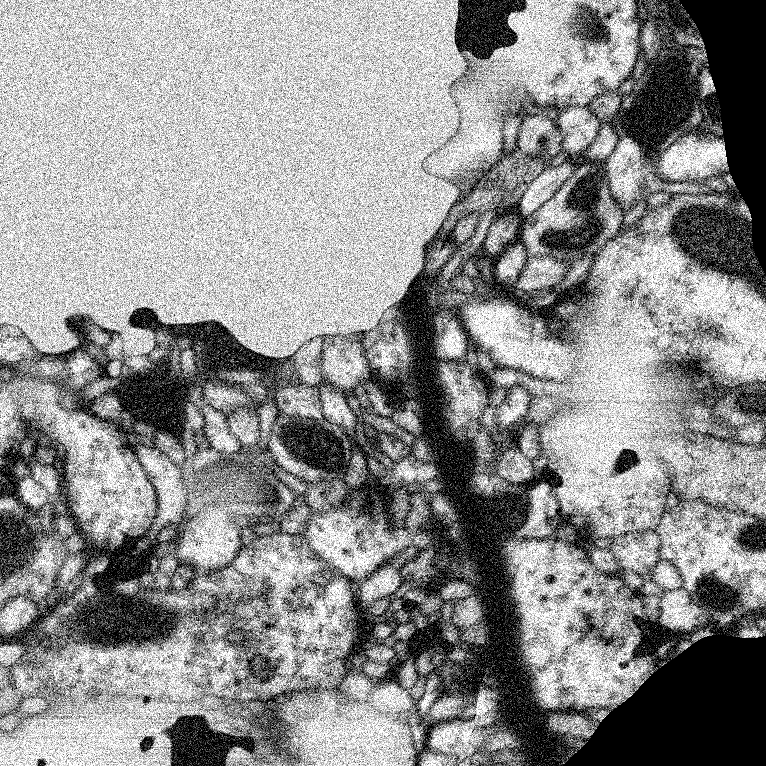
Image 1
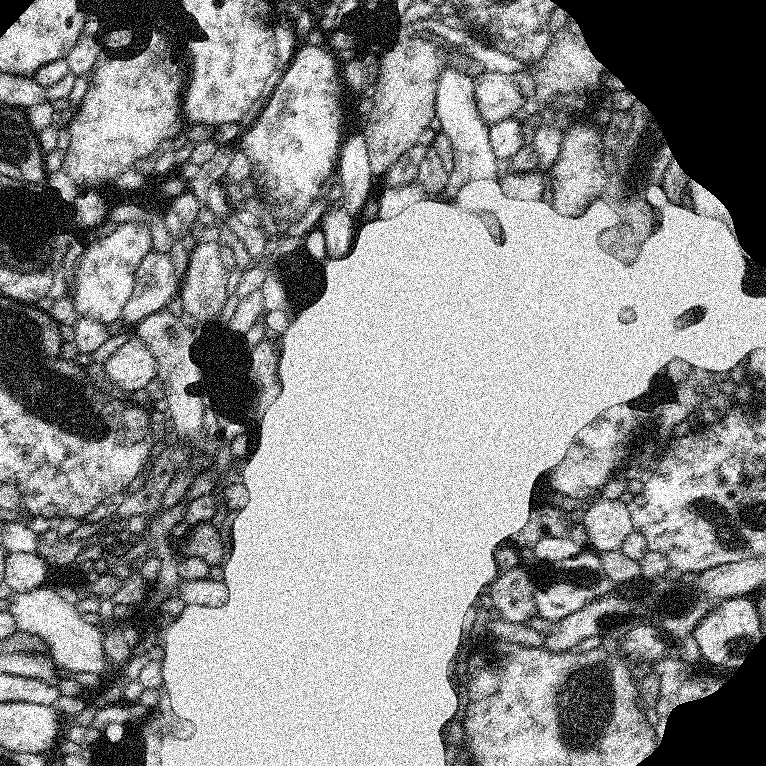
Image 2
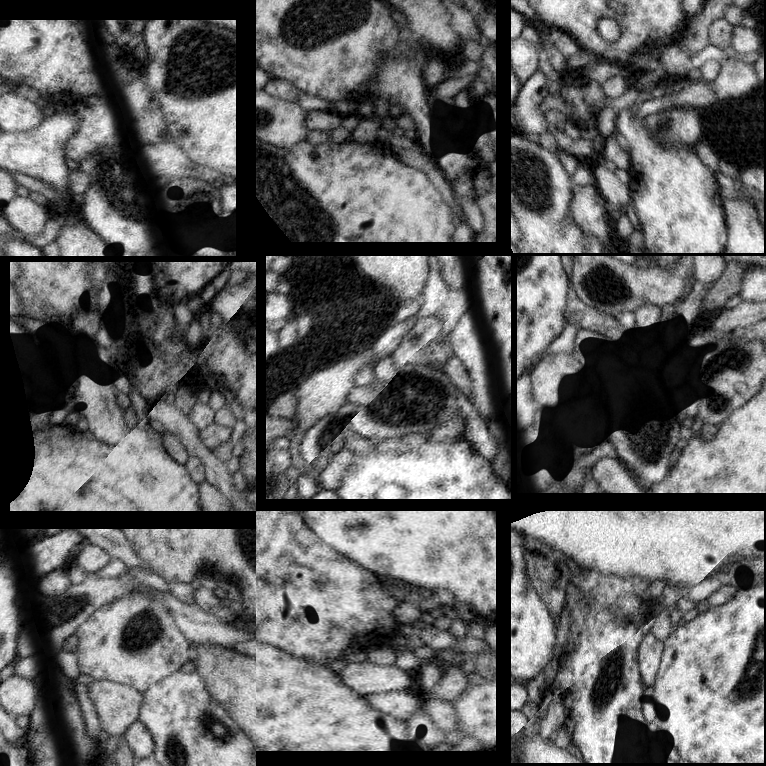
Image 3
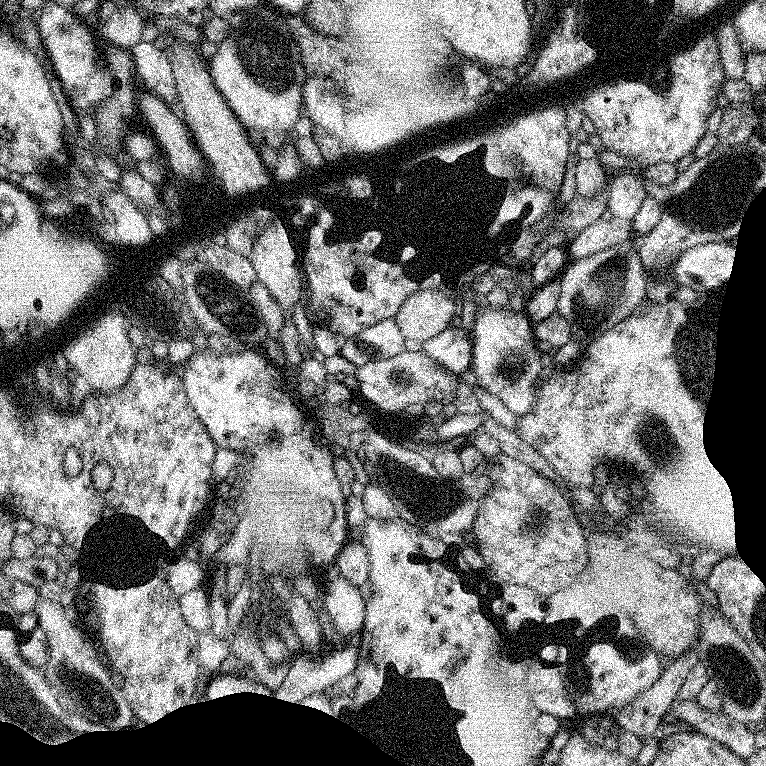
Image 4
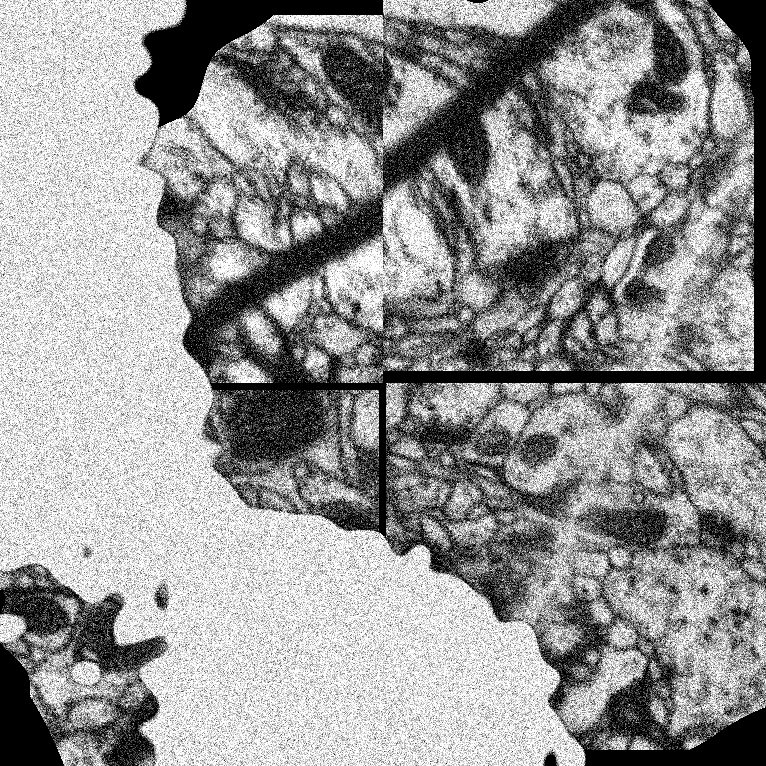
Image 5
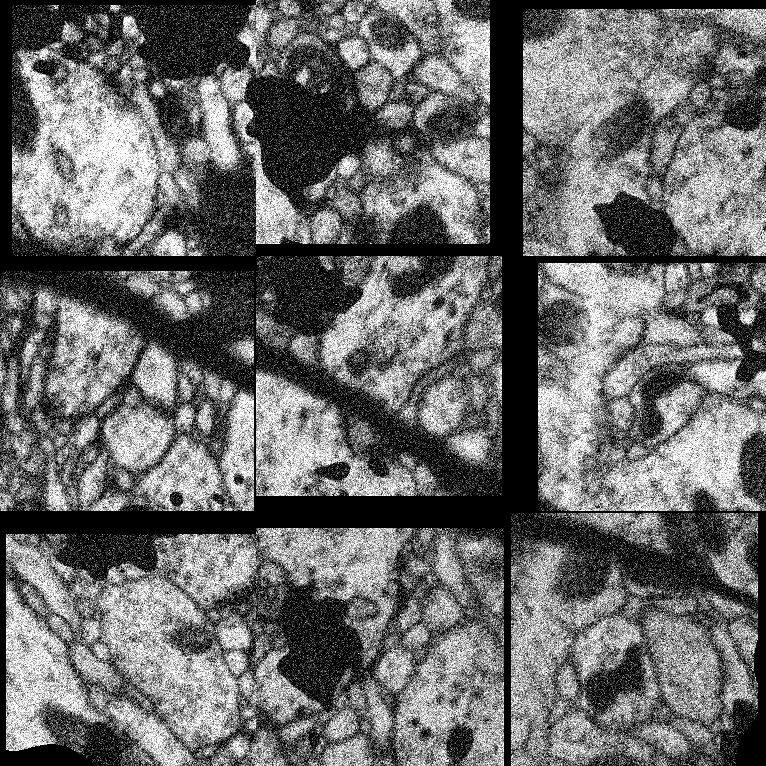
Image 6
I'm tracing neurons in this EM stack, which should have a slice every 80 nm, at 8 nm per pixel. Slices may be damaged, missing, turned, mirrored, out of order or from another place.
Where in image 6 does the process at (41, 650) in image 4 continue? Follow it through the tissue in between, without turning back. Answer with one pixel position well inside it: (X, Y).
(94, 672)

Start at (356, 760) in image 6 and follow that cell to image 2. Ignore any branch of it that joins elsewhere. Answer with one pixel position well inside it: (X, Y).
(19, 727)

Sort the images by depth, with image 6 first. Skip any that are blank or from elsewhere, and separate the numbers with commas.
6, 3, 4, 1, 5, 2

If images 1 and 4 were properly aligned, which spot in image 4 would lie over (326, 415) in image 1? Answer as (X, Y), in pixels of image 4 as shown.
(258, 297)

